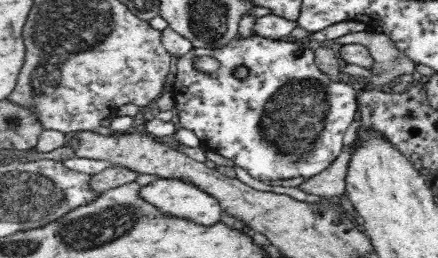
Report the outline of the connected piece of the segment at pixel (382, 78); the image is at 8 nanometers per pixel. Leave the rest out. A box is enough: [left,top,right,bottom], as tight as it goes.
[334,32,415,90]

